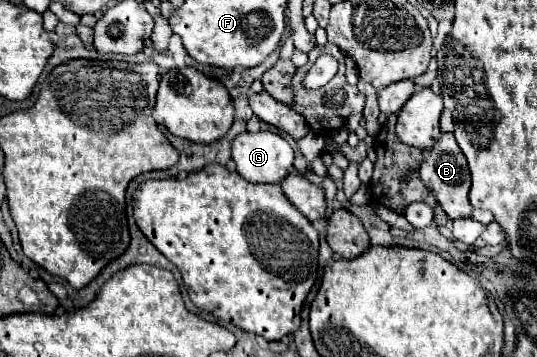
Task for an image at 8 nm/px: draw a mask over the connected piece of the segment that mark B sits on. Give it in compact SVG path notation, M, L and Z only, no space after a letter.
M441 135L439 141L431 151L425 153L425 163L417 169L419 179L425 183L425 187L435 195L437 203L443 207L443 211L451 219L463 219L471 217L473 207L469 203L469 187L471 187L471 175L467 169L467 159L461 153L457 141L453 135Z

